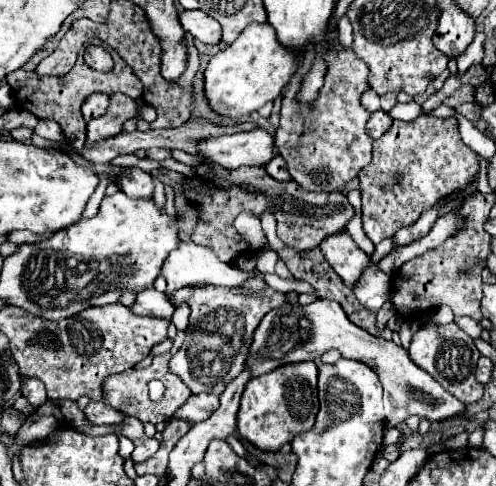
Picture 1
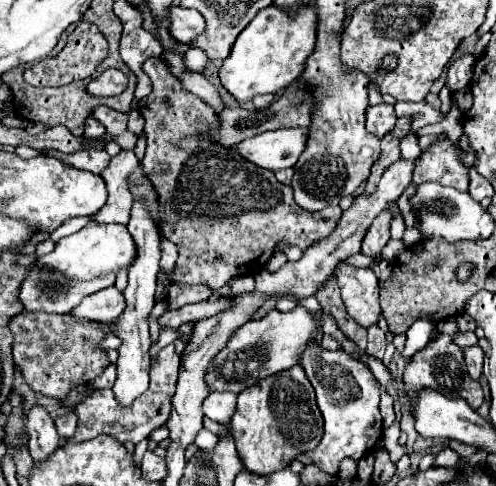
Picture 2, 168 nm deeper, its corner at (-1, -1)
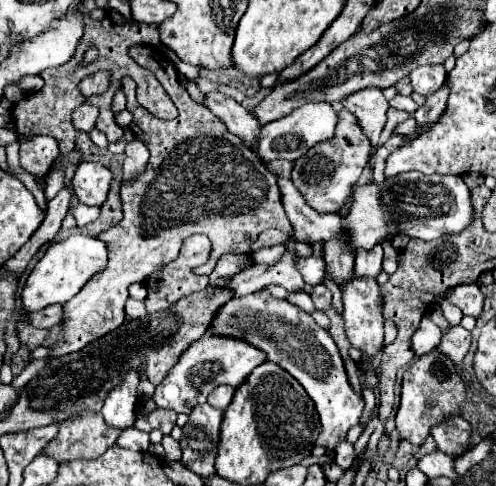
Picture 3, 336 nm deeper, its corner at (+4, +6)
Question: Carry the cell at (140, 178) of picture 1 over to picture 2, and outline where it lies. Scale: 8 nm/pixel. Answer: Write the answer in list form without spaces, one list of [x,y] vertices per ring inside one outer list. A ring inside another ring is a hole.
[[[135,200],[133,210],[131,210],[131,220],[127,224],[135,244],[137,244],[137,260],[133,260],[129,268],[129,286],[123,290],[125,296],[125,312],[113,320],[109,326],[113,334],[121,340],[119,346],[119,358],[115,362],[117,366],[117,380],[113,384],[113,394],[115,400],[123,406],[129,406],[137,396],[141,396],[147,386],[149,386],[149,326],[147,326],[147,316],[151,308],[155,306],[155,282],[157,282],[157,272],[159,272],[159,258],[161,258],[161,248],[159,248],[159,232],[157,224],[149,218],[149,212],[143,202]]]

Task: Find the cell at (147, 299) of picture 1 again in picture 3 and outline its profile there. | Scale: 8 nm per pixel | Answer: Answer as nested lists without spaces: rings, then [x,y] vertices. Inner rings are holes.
[[[56,303],[56,305],[48,305],[40,311],[34,311],[30,313],[30,321],[36,323],[36,327],[61,327],[62,321],[64,321],[64,305]]]

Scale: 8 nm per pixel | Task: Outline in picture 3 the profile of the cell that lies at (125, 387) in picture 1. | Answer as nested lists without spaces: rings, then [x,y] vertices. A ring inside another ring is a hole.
[[[88,411],[70,417],[60,425],[58,435],[46,445],[46,453],[56,457],[58,463],[76,457],[92,459],[116,443],[124,429],[106,425],[100,411]]]

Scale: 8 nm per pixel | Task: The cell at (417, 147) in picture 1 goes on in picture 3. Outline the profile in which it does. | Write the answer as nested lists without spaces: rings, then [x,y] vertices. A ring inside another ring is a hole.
[[[374,245],[372,249],[358,249],[356,253],[356,265],[354,265],[354,273],[356,275],[368,275],[368,277],[376,277],[382,271],[382,247]]]

